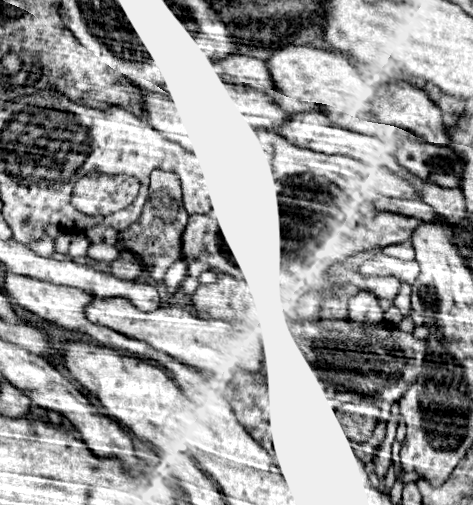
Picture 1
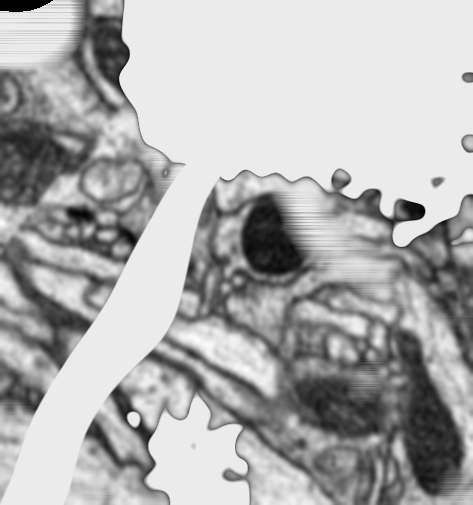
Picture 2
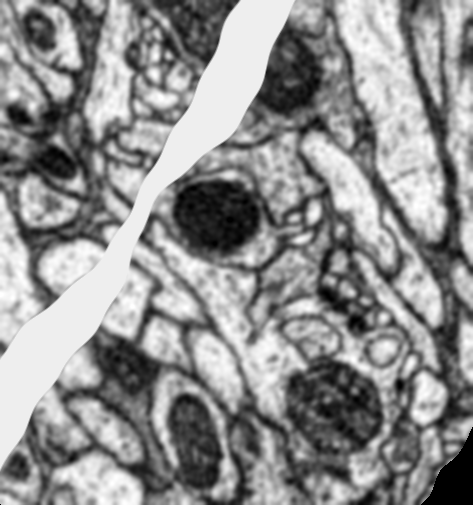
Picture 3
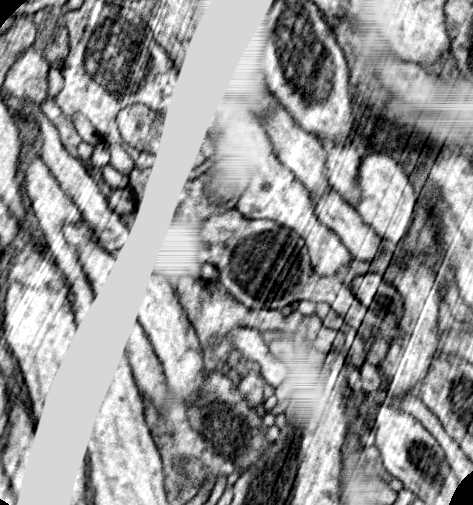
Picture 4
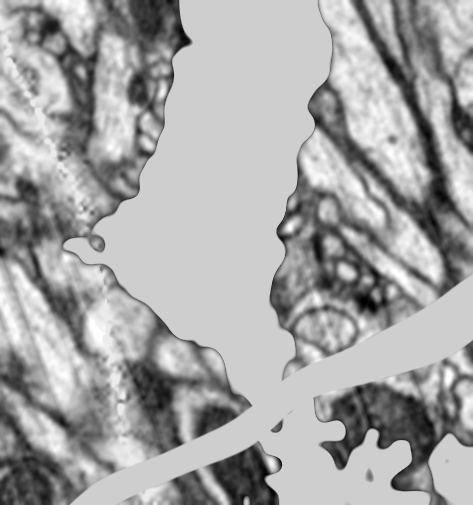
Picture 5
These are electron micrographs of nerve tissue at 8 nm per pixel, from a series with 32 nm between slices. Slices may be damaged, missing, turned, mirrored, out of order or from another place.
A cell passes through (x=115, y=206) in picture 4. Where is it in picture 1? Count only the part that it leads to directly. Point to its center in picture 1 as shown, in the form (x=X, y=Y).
(x=128, y=267)

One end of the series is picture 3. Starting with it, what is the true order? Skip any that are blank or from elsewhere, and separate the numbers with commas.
3, 5, 1, 2, 4

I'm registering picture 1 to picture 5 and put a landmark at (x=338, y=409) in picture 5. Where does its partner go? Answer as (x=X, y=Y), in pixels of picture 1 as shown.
(x=91, y=145)

